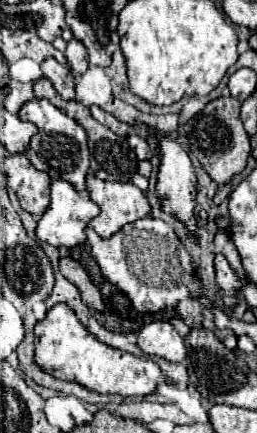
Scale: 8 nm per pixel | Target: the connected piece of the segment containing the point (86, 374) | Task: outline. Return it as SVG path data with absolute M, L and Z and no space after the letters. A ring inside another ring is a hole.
M66 303L48 309L46 317L34 327L34 361L36 365L62 381L74 381L96 393L116 393L122 397L144 397L156 391L158 383L166 383L160 367L152 359L140 359L132 353L108 347L90 335Z

